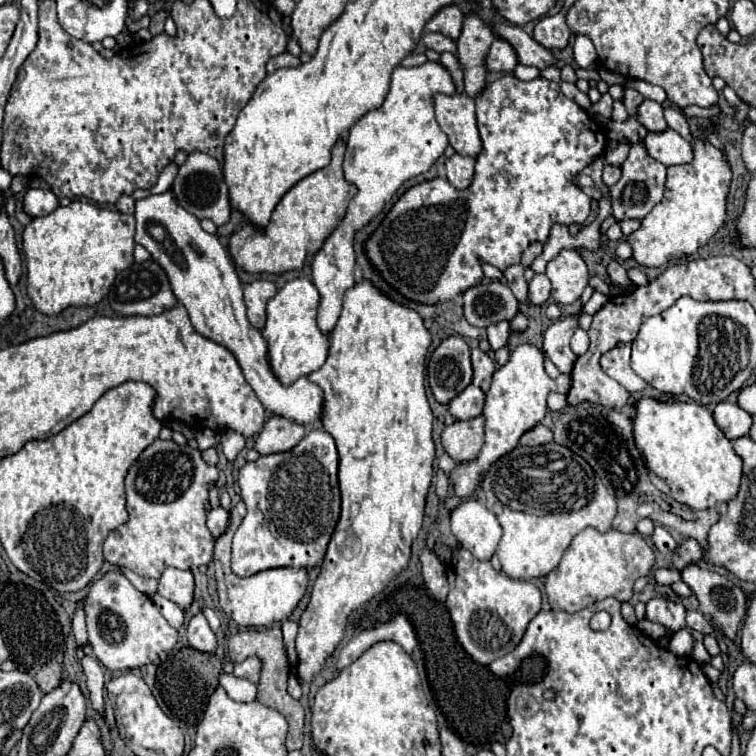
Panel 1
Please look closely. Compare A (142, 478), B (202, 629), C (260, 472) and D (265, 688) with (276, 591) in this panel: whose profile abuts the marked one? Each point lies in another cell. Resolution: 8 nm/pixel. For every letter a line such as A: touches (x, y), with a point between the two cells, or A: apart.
A: touches (213, 551)
B: apart
C: touches (258, 571)
D: touches (265, 626)

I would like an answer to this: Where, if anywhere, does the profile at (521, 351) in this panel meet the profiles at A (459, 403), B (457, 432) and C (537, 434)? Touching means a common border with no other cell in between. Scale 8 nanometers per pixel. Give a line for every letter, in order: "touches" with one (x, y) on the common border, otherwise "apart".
A: touches (484, 403)
B: touches (481, 446)
C: touches (528, 431)

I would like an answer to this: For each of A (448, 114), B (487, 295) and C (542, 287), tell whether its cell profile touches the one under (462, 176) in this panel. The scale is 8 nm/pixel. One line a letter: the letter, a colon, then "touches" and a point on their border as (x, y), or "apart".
A: touches (465, 155)
B: apart
C: apart

